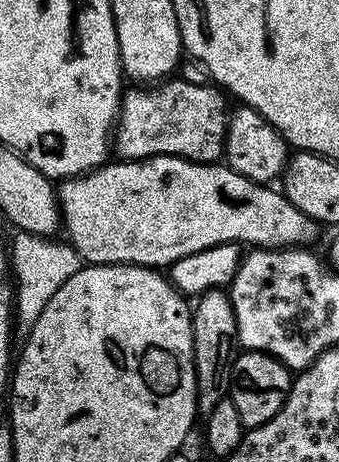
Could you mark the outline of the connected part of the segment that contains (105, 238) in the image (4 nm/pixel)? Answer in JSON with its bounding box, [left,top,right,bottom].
[57,155,321,269]

